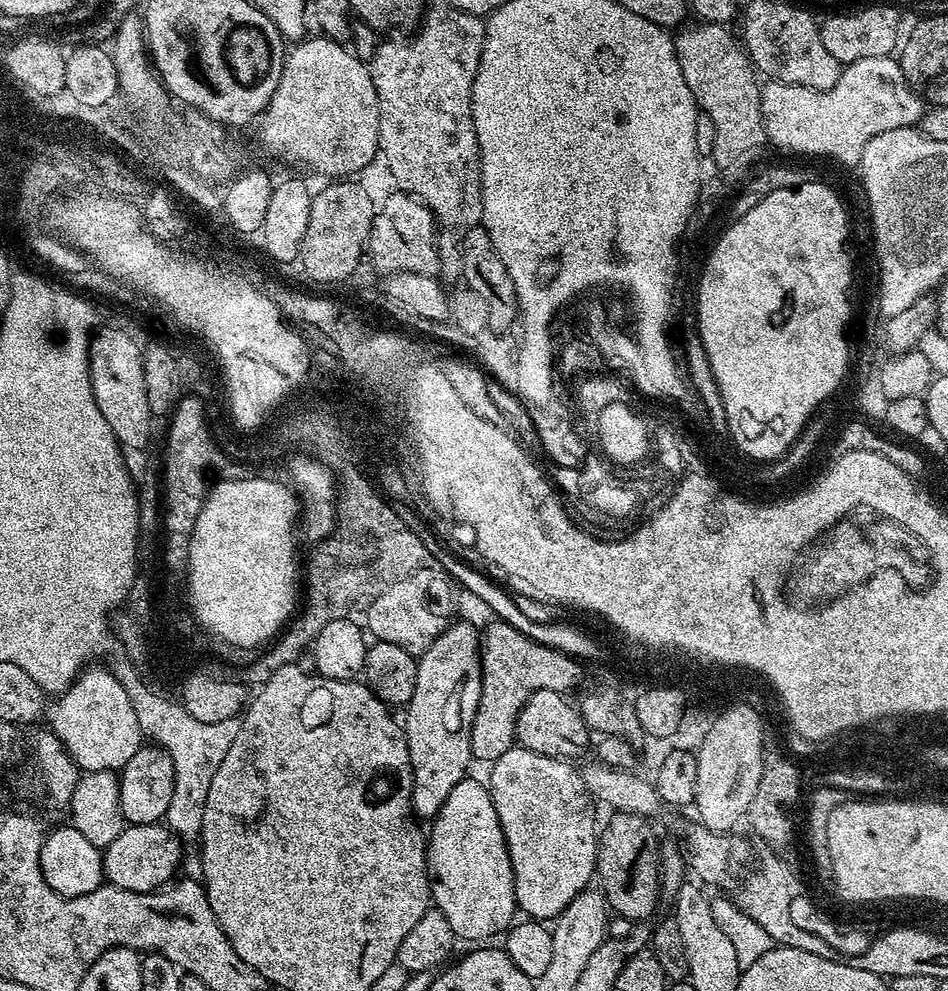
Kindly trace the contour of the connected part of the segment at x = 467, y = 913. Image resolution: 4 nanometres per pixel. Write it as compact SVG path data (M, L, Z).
M465 778L458 782L458 786L454 786L454 790L450 790L450 794L446 798L446 802L442 802L442 810L438 810L438 814L431 821L430 831L426 836L426 851L428 854L428 875L432 885L432 904L440 909L442 914L446 914L446 922L450 922L450 930L454 930L454 934L461 941L464 940L480 940L476 942L484 942L487 936L499 937L513 923L514 917L517 915L518 905L516 902L516 887L514 886L514 874L512 873L512 863L510 862L510 854L508 853L508 843L504 841L504 831L500 825L498 818L498 810L494 810L494 802L492 795L488 793L487 783L480 784L473 778Z

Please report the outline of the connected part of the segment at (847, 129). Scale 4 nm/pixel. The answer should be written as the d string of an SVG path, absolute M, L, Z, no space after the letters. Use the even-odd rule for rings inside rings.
M895 55L862 58L841 71L832 88L807 88L781 80L761 83L762 122L769 145L800 156L829 156L840 164L859 165L866 142L886 130L914 128L926 105L900 68Z

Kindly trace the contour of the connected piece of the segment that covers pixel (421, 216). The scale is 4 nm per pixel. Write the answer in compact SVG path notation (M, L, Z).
M402 191L393 193L392 196L380 202L375 209L372 228L368 232L366 252L369 257L372 255L372 264L380 271L380 274L413 272L436 276L440 263L436 253L436 222L432 218L432 211L415 196L407 196Z

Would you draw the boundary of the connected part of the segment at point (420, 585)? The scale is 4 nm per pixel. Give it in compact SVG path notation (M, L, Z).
M440 566L418 570L402 582L394 582L390 590L378 594L378 598L374 598L374 602L367 608L367 631L371 635L373 632L376 640L394 642L394 646L402 646L402 650L406 650L410 655L420 657L453 619L456 596L452 593L452 587L452 577Z

